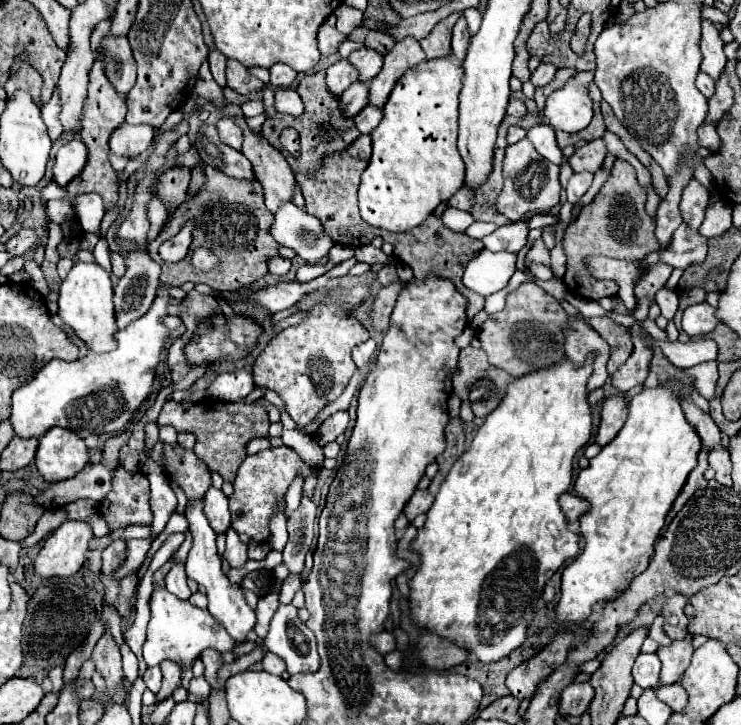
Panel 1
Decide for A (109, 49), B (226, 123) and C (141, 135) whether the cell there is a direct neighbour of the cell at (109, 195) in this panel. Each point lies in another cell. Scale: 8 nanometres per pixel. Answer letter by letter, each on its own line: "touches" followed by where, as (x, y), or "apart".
A: touches (109, 79)
B: apart
C: touches (110, 136)

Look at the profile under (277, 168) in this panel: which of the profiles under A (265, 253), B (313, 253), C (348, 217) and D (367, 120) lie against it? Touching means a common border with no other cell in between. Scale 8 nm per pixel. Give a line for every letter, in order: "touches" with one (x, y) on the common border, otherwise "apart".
A: touches (263, 193)
B: touches (282, 204)
C: touches (296, 180)
D: apart

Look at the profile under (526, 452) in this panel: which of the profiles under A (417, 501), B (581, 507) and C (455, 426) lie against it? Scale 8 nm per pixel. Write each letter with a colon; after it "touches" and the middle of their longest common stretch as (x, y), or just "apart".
A: touches (431, 505)
B: touches (564, 514)
C: touches (449, 471)

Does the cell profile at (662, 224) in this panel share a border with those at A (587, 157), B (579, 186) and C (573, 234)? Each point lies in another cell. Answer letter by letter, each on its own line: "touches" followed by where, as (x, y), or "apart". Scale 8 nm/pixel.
A: apart
B: apart
C: touches (655, 235)

